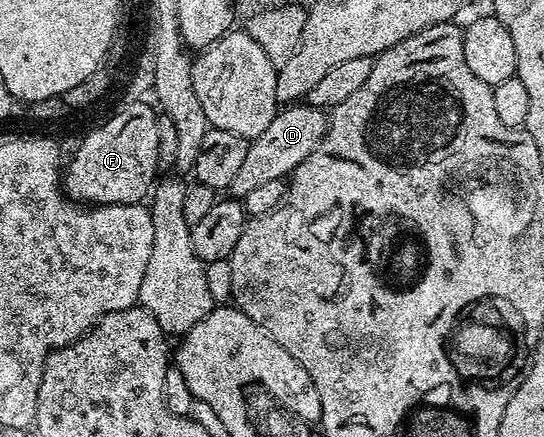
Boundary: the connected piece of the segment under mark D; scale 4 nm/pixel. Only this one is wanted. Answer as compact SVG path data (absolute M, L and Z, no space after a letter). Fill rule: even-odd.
M293 103L284 106L271 121L270 126L261 135L249 141L246 158L241 168L231 179L228 194L235 199L263 188L265 185L281 178L286 178L315 149L326 131L328 118L318 107L306 103Z

